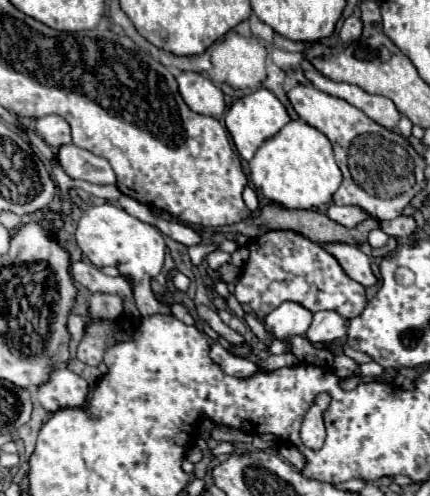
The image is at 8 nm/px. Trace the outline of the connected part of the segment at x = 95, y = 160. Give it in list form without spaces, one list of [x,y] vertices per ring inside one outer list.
[[[63,145],[57,155],[65,173],[73,179],[83,179],[95,185],[115,185],[115,173],[107,159],[93,155],[75,145]]]

